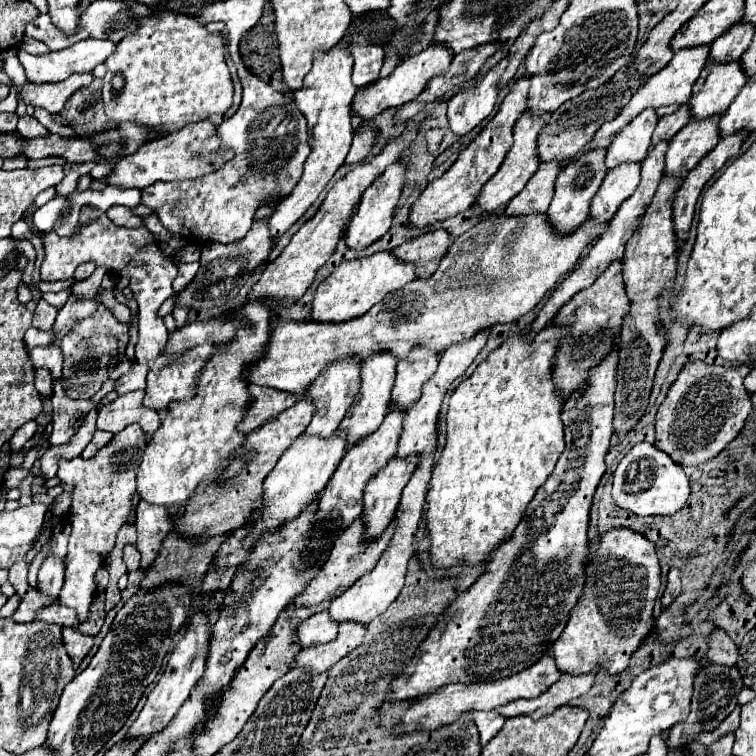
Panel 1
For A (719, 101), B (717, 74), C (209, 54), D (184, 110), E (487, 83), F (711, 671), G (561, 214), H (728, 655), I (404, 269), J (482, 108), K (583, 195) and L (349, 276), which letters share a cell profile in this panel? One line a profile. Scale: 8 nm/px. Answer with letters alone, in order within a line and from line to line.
A B
C D
E J
F
G K
H
I L

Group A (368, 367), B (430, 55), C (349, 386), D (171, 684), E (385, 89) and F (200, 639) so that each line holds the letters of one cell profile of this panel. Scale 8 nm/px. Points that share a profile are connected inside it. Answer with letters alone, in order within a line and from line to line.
A
B E
C
D F

